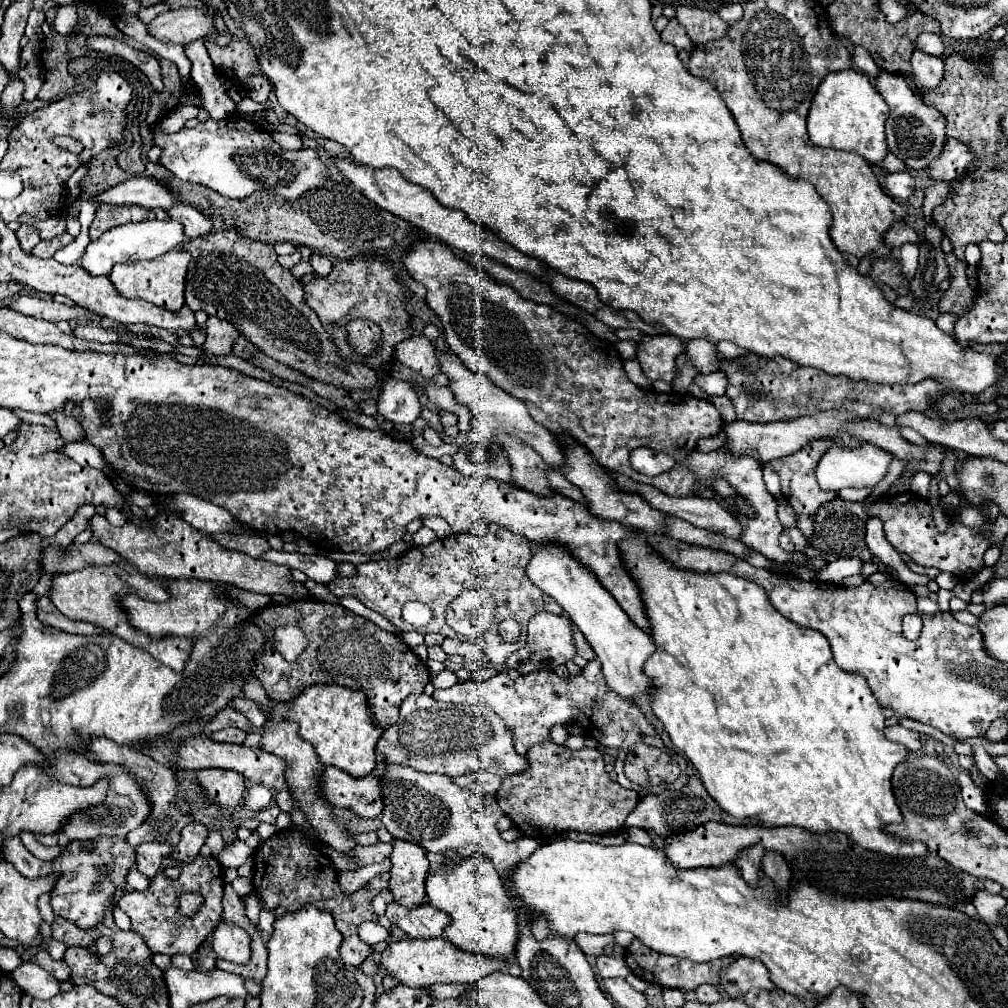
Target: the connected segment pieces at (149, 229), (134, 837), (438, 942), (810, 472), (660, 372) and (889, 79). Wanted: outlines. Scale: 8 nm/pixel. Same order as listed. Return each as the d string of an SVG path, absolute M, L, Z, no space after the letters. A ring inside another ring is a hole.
M166 218L166 220L146 220L146 222L132 222L132 224L122 224L116 228L106 230L98 240L90 242L84 256L80 258L80 264L84 270L88 270L94 276L100 274L110 274L112 266L118 262L134 262L134 260L150 260L158 258L170 250L176 250L182 242L186 240L182 224L178 220Z
M94 738L94 742L90 744L90 750L102 762L112 762L112 764L124 766L130 772L130 776L138 782L138 786L144 790L144 794L146 794L146 798L150 802L151 814L144 820L142 826L128 833L127 840L130 841L129 844L135 847L142 844L142 842L166 842L172 848L178 846L178 838L180 838L182 828L191 823L193 818L178 810L176 799L178 782L176 782L176 774L170 768L166 768L166 766L158 764L156 760L148 758L146 754L142 754L138 750L132 750L128 746L120 746L116 742L108 740L108 738ZM172 813L178 814L174 814L174 818L172 818Z
M434 938L434 940L400 940L392 942L376 960L376 966L386 976L394 978L396 984L412 986L412 988L428 988L434 984L474 984L482 980L484 976L502 970L504 966L510 966L508 962L490 960L480 954L466 954L462 950L456 950L450 946L446 938Z
M828 438L828 440L812 440L812 442L808 442L802 450L798 450L796 454L772 462L774 472L776 472L776 474L780 476L780 480L782 480L782 492L784 492L784 496L788 498L790 506L792 506L794 512L796 512L796 518L798 518L796 528L806 536L806 540L810 540L810 536L812 536L812 516L816 514L818 506L836 498L836 492L820 490L820 486L818 486L818 482L816 482L816 478L814 478L816 464L818 464L820 456L828 450L830 444L832 444L830 438Z
M642 336L638 342L638 362L646 378L672 382L676 376L676 356L684 352L684 344L676 336Z
M880 72L876 78L876 90L890 106L890 116L886 120L888 150L898 156L908 168L926 170L928 164L938 158L938 154L942 154L942 146L946 144L946 118L936 108L926 106L922 98L914 94L898 74Z

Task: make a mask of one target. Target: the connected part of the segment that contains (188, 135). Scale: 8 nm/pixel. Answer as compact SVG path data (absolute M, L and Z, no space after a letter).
M230 116L230 118L222 118L222 120L206 120L200 122L194 128L182 128L176 134L168 134L162 132L160 124L154 124L150 128L152 138L154 138L154 146L162 148L162 156L160 156L160 164L170 170L176 178L184 180L184 182L194 182L194 184L202 184L212 188L214 192L226 196L226 198L234 198L234 200L244 200L256 192L272 192L282 196L284 200L288 200L290 204L294 204L302 194L306 194L308 190L316 190L320 188L324 182L330 180L328 174L328 166L318 158L318 152L312 148L300 148L300 150L284 150L278 142L272 140L272 136L264 130L260 130L254 122L250 122L244 116Z

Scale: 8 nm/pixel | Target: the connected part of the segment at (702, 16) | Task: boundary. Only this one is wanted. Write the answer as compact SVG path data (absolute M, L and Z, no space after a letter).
M676 6L676 20L686 28L690 40L700 46L712 38L726 34L728 24L718 18L716 12L706 12L690 6Z

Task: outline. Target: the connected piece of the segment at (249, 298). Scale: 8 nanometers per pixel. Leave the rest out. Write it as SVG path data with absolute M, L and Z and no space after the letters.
M214 230L202 238L188 240L184 244L184 250L192 254L186 276L186 306L192 312L204 310L208 316L222 318L234 324L234 328L242 336L246 336L254 346L258 346L266 356L288 364L290 368L300 370L306 376L312 376L314 380L334 384L340 388L370 388L376 384L376 372L366 364L342 362L342 356L338 356L338 346L334 346L330 334L326 334L326 330L322 328L318 314L314 314L314 310L306 306L304 290L298 278L294 278L290 270L278 264L276 254L272 252L272 244L250 240L238 230Z

